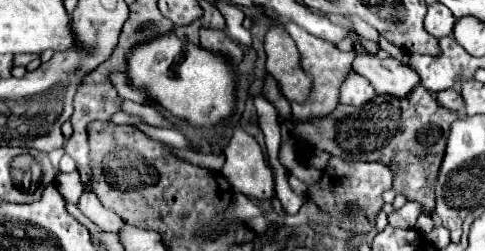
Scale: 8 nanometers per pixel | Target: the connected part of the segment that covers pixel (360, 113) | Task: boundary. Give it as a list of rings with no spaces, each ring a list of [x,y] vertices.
[[[415,87],[407,97],[375,95],[363,107],[337,105],[329,115],[311,117],[305,121],[293,121],[297,137],[313,149],[321,149],[341,159],[381,161],[395,171],[393,191],[405,195],[407,201],[415,201],[423,207],[425,215],[435,211],[435,181],[441,159],[445,155],[445,143],[449,127],[457,119],[457,113],[445,111],[425,87]]]

